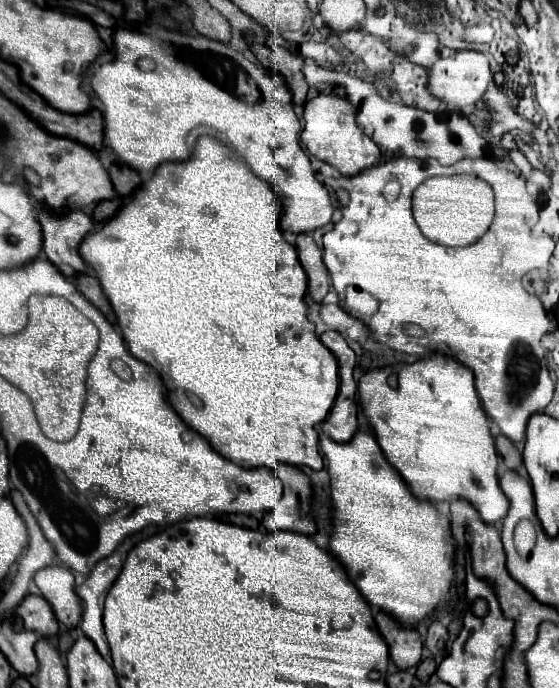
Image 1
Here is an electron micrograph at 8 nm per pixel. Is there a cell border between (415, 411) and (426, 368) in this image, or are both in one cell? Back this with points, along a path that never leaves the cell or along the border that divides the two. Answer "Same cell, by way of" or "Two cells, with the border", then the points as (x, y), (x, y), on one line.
Same cell, by way of (409, 373)

